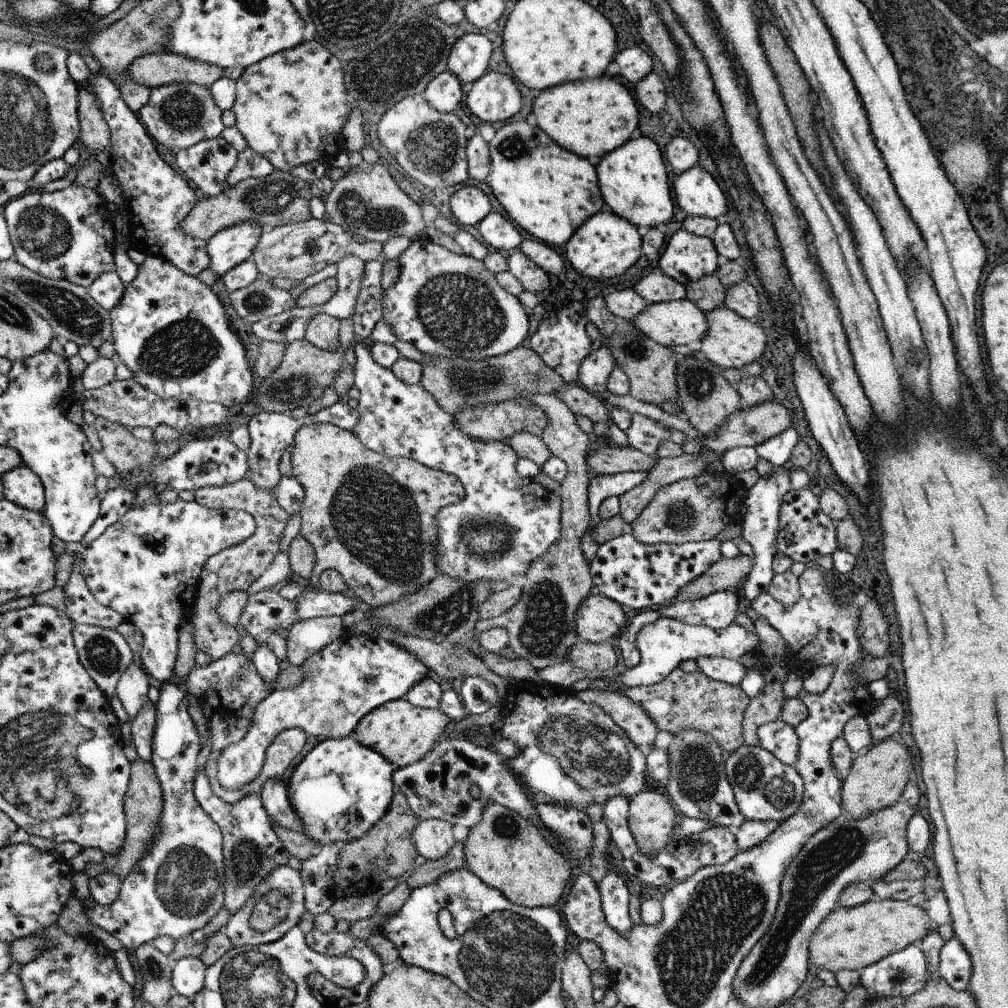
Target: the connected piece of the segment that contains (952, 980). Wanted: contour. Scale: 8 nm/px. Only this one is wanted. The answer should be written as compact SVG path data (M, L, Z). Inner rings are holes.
M952 937L942 946L939 954L939 975L954 988L967 990L968 978L972 972L972 962L968 960L966 948L960 946L960 940Z

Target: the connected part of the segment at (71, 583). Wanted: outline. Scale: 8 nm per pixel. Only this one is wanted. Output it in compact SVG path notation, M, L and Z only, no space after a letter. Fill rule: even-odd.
M76 553L75 556L72 574L63 588L67 614L74 624L94 625L108 630L118 628L125 621L118 612L105 607L94 598L83 572L80 572L80 562L83 562L81 554Z

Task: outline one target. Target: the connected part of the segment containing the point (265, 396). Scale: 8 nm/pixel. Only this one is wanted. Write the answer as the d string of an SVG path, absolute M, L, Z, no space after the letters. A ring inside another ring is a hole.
M342 322L342 326L340 326L340 338L338 332L338 340L341 340L341 344L336 348L336 350L322 350L322 348L314 346L306 339L288 343L287 354L284 357L282 364L279 366L279 369L276 370L270 378L262 380L260 386L258 386L258 392L256 392L256 402L258 402L258 406L260 406L262 410L268 412L284 413L289 412L294 408L307 407L314 400L322 398L325 389L334 384L334 380L336 380L340 368L345 364L344 354L354 343L354 335L355 332L352 332L352 324L350 324L350 322Z

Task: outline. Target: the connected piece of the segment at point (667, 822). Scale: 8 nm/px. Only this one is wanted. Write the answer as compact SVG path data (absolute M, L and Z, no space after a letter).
M644 790L629 799L628 814L625 818L630 832L636 841L637 847L644 856L656 856L662 852L670 841L675 838L674 828L677 827L680 815L675 807L670 804L669 797L654 790Z

